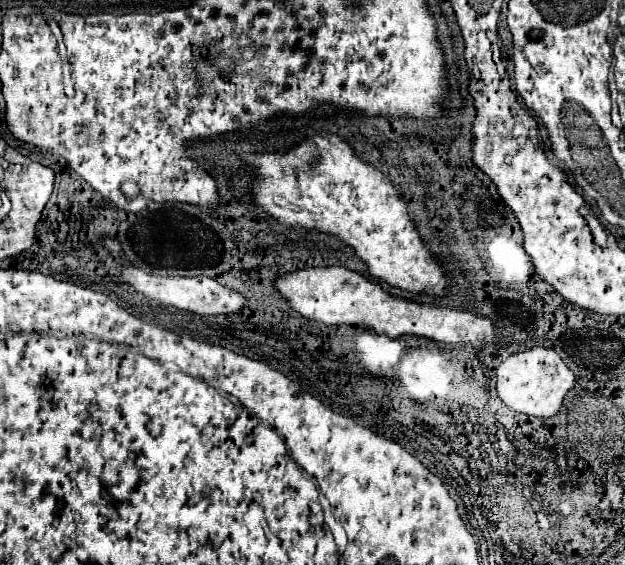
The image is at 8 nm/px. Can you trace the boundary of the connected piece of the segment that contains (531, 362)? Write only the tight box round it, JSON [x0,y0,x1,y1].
[497,347,575,419]

